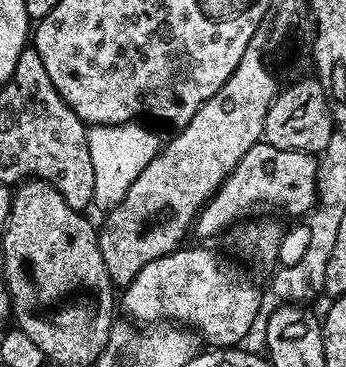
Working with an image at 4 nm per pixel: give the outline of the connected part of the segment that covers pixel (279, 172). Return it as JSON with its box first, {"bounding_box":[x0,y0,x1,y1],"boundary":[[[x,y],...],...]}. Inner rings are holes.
{"bounding_box":[195,142,317,242],"boundary":[[[264,142],[251,146],[247,154],[235,166],[235,170],[225,181],[217,187],[217,192],[197,214],[195,221],[195,236],[197,232],[198,241],[209,242],[212,236],[228,233],[234,224],[258,217],[266,208],[266,213],[281,214],[277,212],[286,212],[289,216],[304,217],[312,208],[315,207],[317,200],[317,156],[311,152],[292,152],[291,150],[279,150],[275,146]]]}

